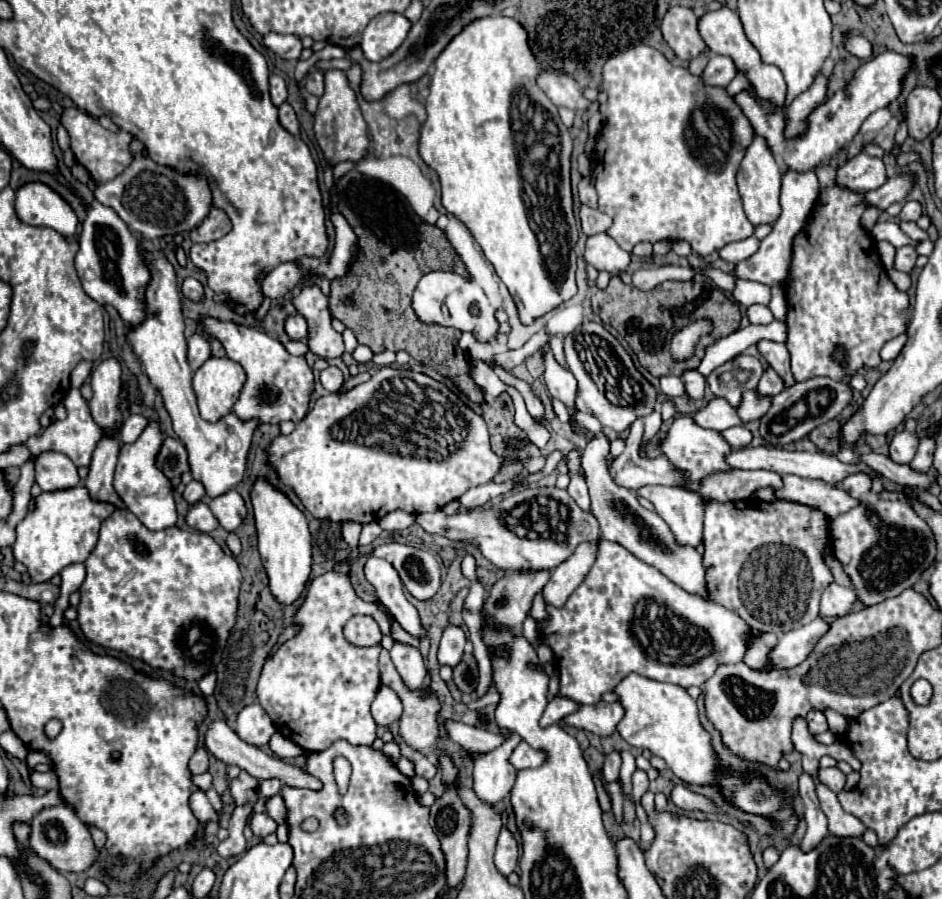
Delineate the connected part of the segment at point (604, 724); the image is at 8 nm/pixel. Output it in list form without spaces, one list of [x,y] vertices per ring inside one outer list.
[[[601,700],[591,706],[579,706],[579,710],[563,718],[563,722],[567,726],[573,726],[585,732],[593,732],[597,736],[609,736],[615,732],[615,726],[623,718],[623,714],[625,710],[619,702],[609,704]]]

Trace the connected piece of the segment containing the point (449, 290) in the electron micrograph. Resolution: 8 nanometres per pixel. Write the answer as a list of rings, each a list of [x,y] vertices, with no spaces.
[[[429,272],[425,274],[413,292],[413,310],[425,324],[451,326],[461,332],[471,332],[479,342],[493,342],[499,334],[499,322],[487,296],[473,280],[465,280],[455,272]]]

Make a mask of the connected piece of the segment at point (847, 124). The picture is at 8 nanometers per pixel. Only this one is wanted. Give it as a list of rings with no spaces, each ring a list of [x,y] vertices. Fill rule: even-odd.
[[[883,52],[875,58],[871,58],[869,62],[865,62],[855,72],[853,80],[843,90],[839,90],[833,98],[825,98],[825,102],[809,116],[807,132],[803,136],[793,138],[793,140],[783,138],[785,120],[783,120],[781,112],[779,114],[767,114],[767,108],[747,92],[735,94],[733,98],[735,98],[735,102],[739,102],[739,108],[743,110],[743,114],[747,114],[747,118],[751,120],[755,132],[767,140],[773,154],[779,154],[789,168],[805,172],[805,170],[813,170],[817,164],[821,164],[827,158],[831,158],[833,154],[837,154],[859,132],[861,122],[871,112],[875,112],[879,108],[885,108],[887,104],[897,100],[901,90],[903,90],[905,76],[913,68],[915,68],[915,58],[913,56],[903,56],[903,54],[897,54],[897,52]]]

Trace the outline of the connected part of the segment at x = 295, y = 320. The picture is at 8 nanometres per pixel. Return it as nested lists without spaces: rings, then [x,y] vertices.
[[[289,316],[285,320],[285,332],[291,340],[303,340],[307,336],[307,320],[303,316]]]

